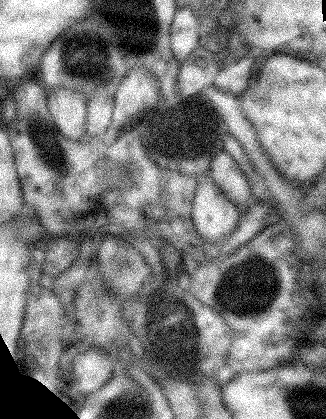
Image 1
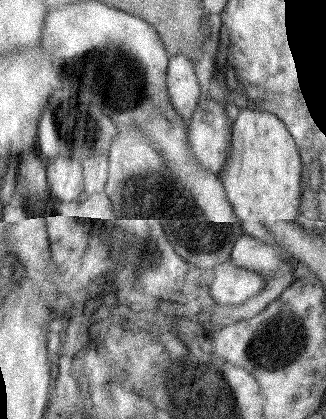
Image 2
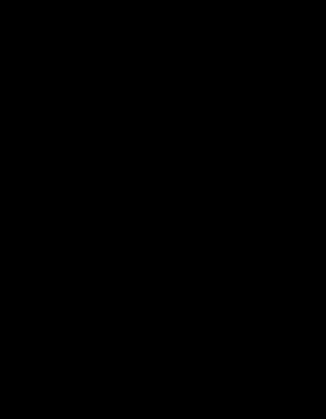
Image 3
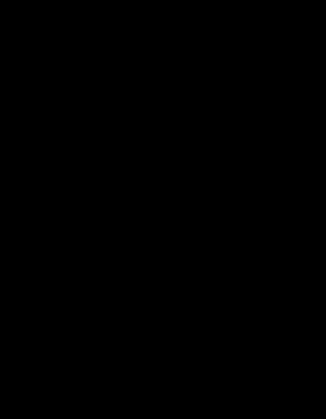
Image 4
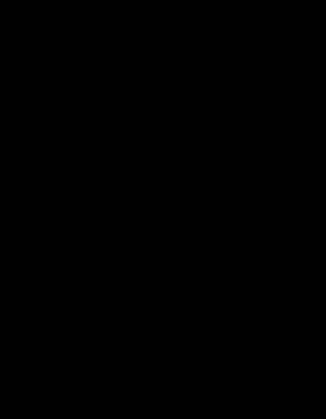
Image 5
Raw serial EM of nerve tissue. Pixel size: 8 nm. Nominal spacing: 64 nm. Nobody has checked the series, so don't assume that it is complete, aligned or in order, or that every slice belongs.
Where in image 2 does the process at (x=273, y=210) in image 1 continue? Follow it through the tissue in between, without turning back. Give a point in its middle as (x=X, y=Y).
(x=225, y=315)

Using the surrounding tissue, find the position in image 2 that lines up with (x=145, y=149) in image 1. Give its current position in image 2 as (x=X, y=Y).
(x=166, y=235)

